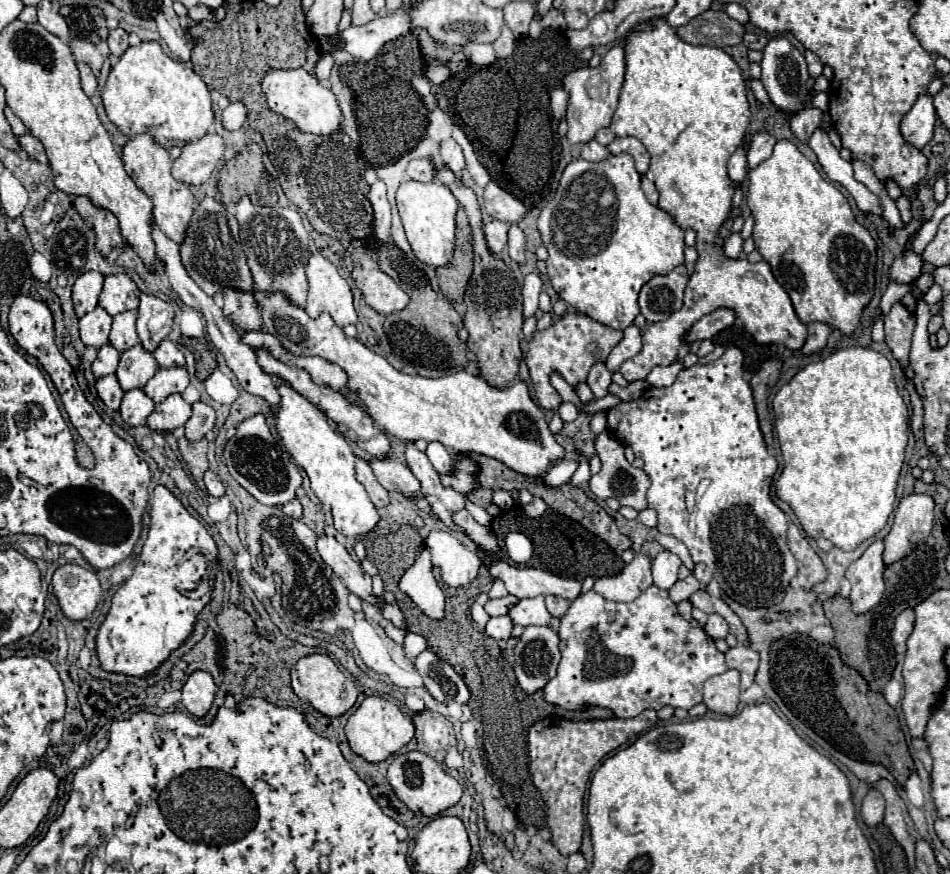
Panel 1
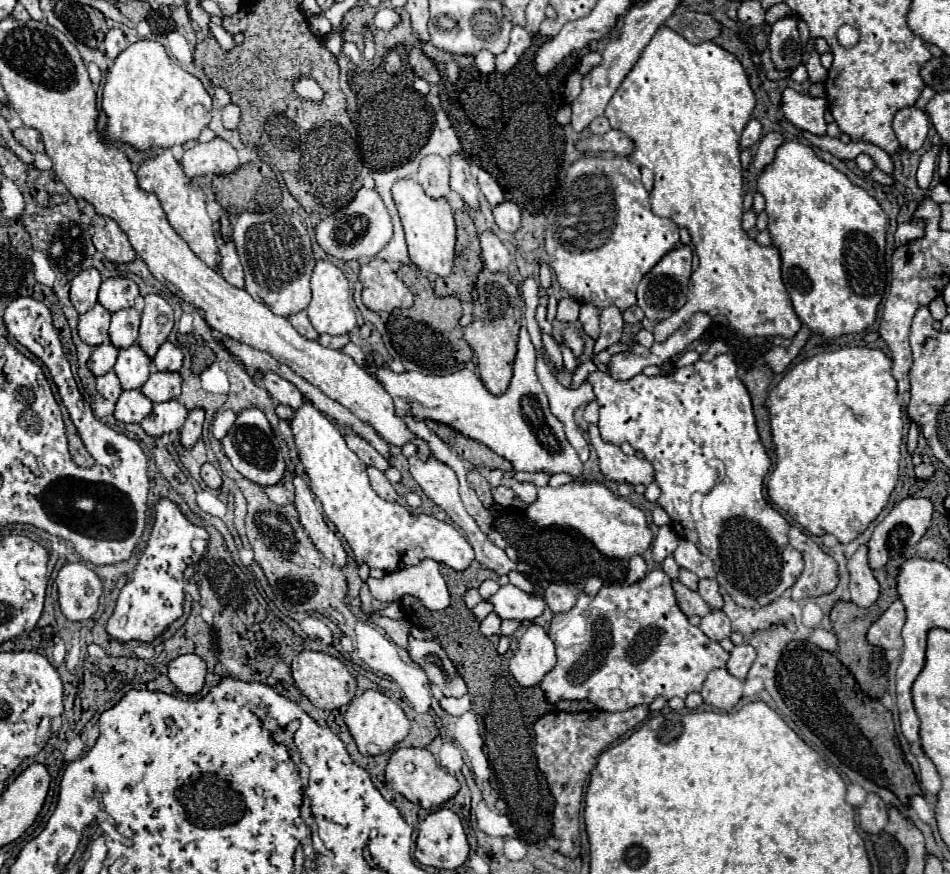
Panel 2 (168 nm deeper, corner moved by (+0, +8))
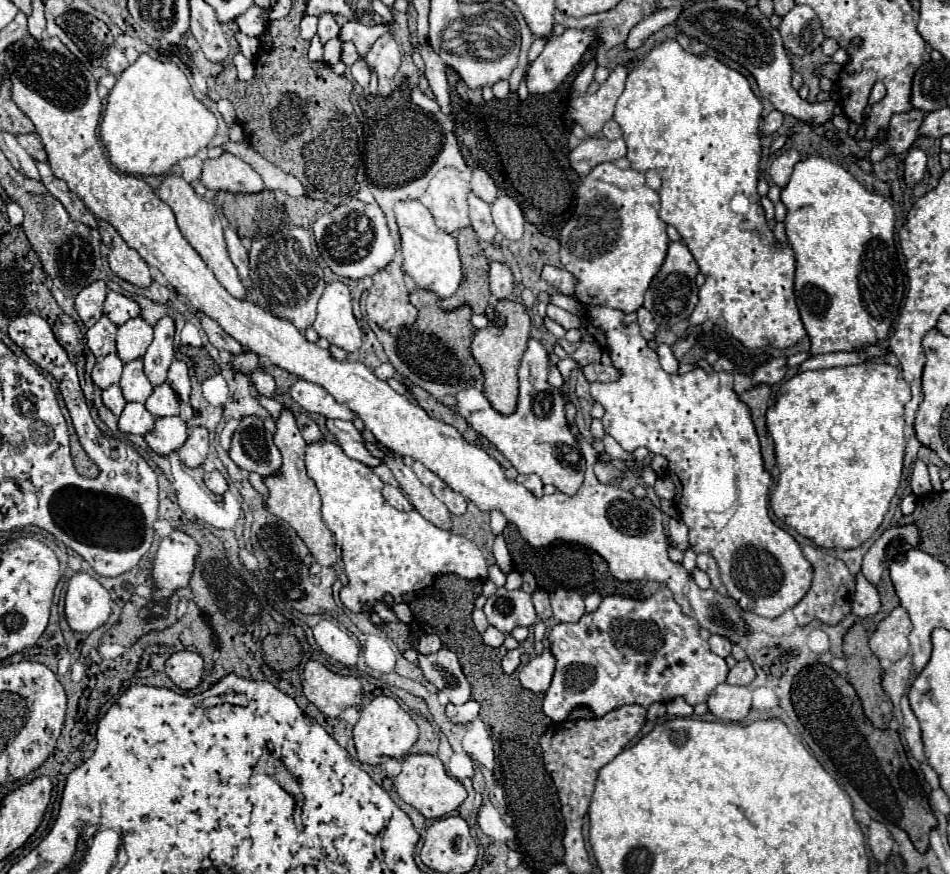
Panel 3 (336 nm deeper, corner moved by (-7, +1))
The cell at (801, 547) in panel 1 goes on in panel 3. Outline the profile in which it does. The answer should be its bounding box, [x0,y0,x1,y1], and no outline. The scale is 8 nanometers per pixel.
[793,545,855,625]

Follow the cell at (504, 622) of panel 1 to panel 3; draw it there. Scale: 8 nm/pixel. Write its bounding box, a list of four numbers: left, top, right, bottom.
[483,627,505,647]

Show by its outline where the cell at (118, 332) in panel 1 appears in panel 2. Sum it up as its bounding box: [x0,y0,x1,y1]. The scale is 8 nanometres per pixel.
[110,308,140,350]

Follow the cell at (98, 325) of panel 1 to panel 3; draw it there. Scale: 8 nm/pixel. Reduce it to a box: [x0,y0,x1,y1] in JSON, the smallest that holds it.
[87,315,117,359]

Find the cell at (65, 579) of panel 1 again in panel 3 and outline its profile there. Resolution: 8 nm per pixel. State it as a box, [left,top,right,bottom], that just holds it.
[65,573,111,633]

